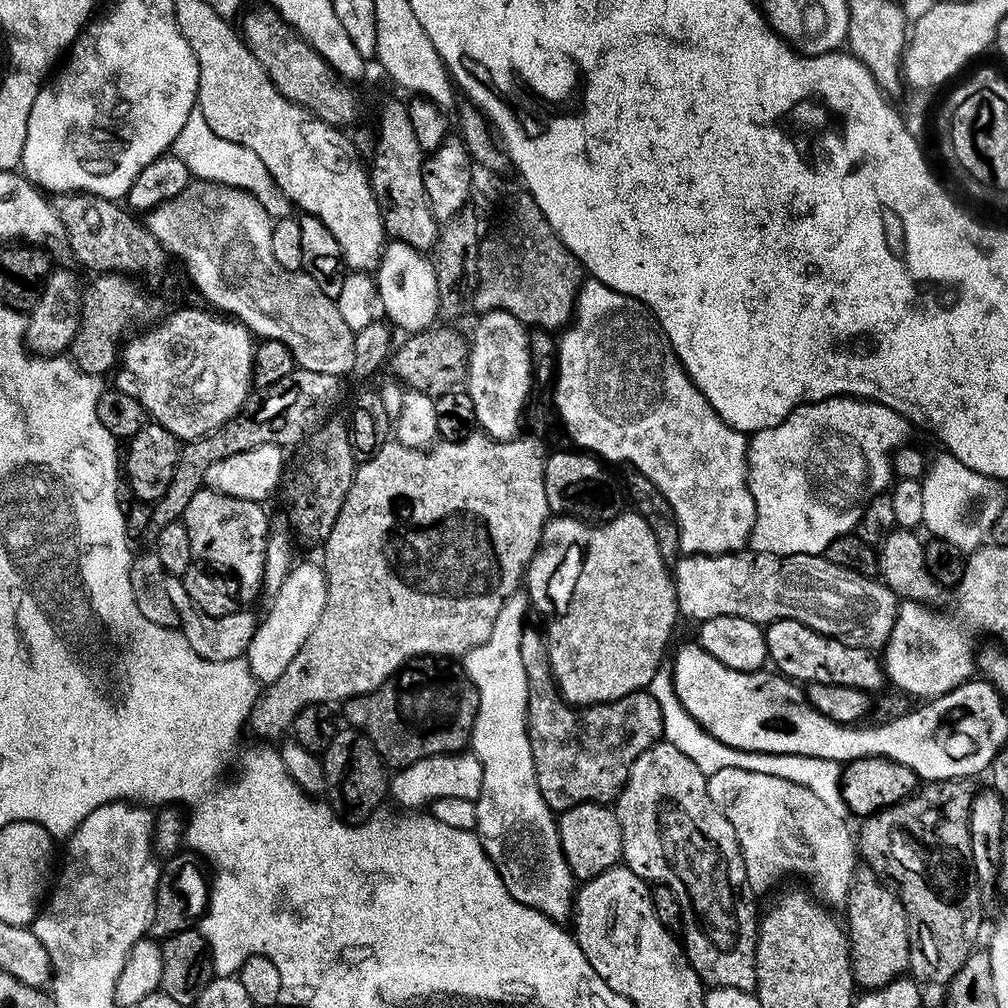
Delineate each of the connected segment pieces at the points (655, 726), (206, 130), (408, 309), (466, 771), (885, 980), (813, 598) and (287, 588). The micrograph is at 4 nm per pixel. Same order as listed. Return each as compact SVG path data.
M525 626L522 630L522 638L520 639L520 650L522 653L522 667L526 670L526 690L528 691L528 737L530 738L530 754L534 754L534 774L538 778L538 790L542 794L542 798L546 798L546 802L552 807L552 811L559 814L570 810L579 804L606 804L611 805L616 797L620 795L620 791L624 789L626 778L630 774L630 770L634 766L634 762L638 758L638 754L642 754L646 750L650 750L650 746L661 743L664 735L664 723L662 722L662 706L658 706L658 698L654 698L651 691L641 690L634 694L626 694L626 698L618 698L614 702L606 702L605 704L590 704L587 706L573 706L560 695L560 689L556 686L556 680L552 676L552 668L548 664L548 642L543 631L540 632L532 626Z
M198 106L192 108L189 117L186 118L186 124L182 126L178 138L175 139L172 152L180 161L186 163L189 175L204 182L226 184L251 193L258 198L258 202L262 203L272 219L277 220L293 215L292 202L280 194L280 189L263 165L262 158L259 158L254 150L248 150L246 146L219 138L218 134L207 125Z
M389 239L380 256L380 265L374 269L374 279L379 307L382 312L384 308L387 319L404 334L423 332L437 323L436 315L441 315L442 309L436 266L425 253L402 240Z
M448 752L444 756L427 756L404 768L393 771L390 776L390 796L404 810L424 810L438 798L466 798L476 800L482 794L482 762L475 752Z
M867 866L857 867L854 878L850 882L846 911L848 911L846 931L848 933L850 956L852 957L853 981L859 987L861 984L861 989L871 990L881 988L884 984L889 984L897 976L905 975L908 972L908 955L910 954L906 910L902 906L902 902L896 897L895 891L881 877L876 876L874 870Z
M751 550L722 552L718 556L684 554L675 561L674 579L680 616L689 616L690 619L696 620L695 622L703 622L719 615L746 618L761 626L767 626L773 620L797 620L810 630L821 632L824 636L833 636L845 646L880 650L888 643L896 621L898 597L890 591L887 584L838 566L830 562L824 554L775 556Z
M297 563L272 598L268 614L257 623L256 633L250 642L246 659L252 675L261 685L273 684L290 666L294 654L302 650L302 642L310 638L310 630L318 623L322 606L326 606L326 574L319 563Z

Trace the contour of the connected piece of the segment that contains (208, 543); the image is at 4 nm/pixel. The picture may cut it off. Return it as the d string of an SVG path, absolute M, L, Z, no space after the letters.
M204 486L190 499L182 517L186 534L190 534L193 561L213 569L221 568L216 569L221 573L233 572L240 583L238 596L241 601L254 599L264 588L264 563L270 535L264 507L263 503L230 498Z

